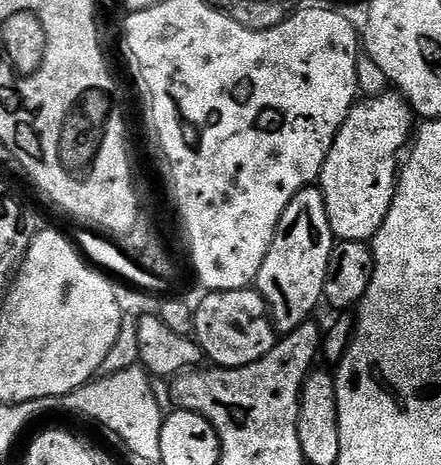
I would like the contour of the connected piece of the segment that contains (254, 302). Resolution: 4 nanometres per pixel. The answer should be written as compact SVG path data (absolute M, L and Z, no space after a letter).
M257 289L220 290L205 295L202 303L197 303L194 312L195 342L207 359L211 358L215 367L227 370L240 368L268 356L276 341L274 323L266 309L266 301Z

